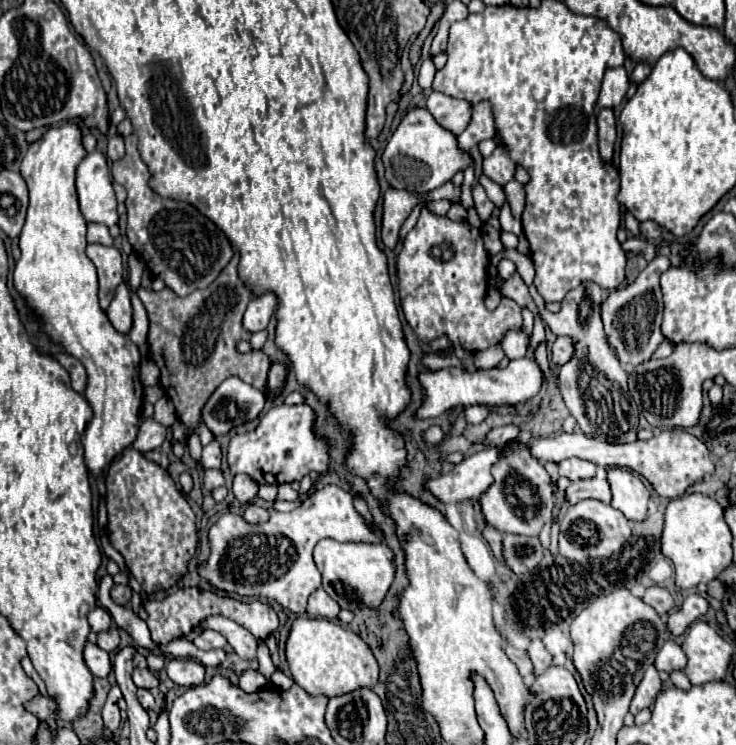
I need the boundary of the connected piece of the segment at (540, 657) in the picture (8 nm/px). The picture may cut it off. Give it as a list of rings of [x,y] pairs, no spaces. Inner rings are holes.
[[[532,640],[528,646],[528,656],[534,664],[534,676],[540,676],[544,670],[548,670],[552,666],[552,656],[550,652],[544,648],[544,644],[540,640]]]

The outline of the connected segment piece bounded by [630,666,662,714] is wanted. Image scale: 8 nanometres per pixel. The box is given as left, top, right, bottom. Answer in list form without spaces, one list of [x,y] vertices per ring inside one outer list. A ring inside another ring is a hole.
[[[650,666],[640,682],[640,686],[636,688],[636,694],[634,694],[634,700],[630,704],[630,712],[632,714],[638,714],[642,708],[650,708],[654,704],[654,698],[662,692],[662,680],[656,672],[654,666]]]

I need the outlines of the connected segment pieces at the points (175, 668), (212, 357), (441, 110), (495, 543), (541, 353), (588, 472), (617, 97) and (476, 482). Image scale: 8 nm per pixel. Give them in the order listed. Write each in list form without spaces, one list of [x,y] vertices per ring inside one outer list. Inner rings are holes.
[[[170,660],[166,666],[166,672],[170,676],[170,680],[178,686],[198,686],[204,682],[204,666],[196,664],[192,660]]]
[[[234,254],[222,274],[206,290],[196,290],[186,298],[178,298],[170,288],[154,292],[140,286],[136,292],[150,318],[148,340],[152,360],[162,372],[160,384],[186,426],[202,424],[202,406],[228,376],[238,376],[244,382],[266,390],[270,358],[262,350],[252,354],[240,354],[236,350],[240,340],[252,336],[242,326],[242,314],[252,298],[252,290],[238,276],[238,258],[240,254]]]
[[[432,92],[426,100],[428,110],[438,120],[440,126],[448,128],[452,134],[462,134],[472,118],[472,104],[466,100],[458,100],[446,96],[442,92]]]
[[[486,524],[486,526],[482,528],[482,536],[484,536],[484,538],[486,538],[486,542],[490,544],[490,548],[492,548],[494,556],[496,556],[496,558],[500,558],[500,560],[504,562],[504,558],[502,558],[502,532],[500,532],[500,530],[496,530],[494,526]]]
[[[542,342],[542,344],[538,346],[538,350],[534,352],[534,358],[536,358],[536,362],[542,366],[542,370],[544,370],[544,374],[546,374],[546,380],[548,380],[548,378],[552,378],[552,370],[550,370],[548,352],[546,352],[546,344],[544,344],[544,342]]]
[[[566,458],[566,462],[560,462],[560,476],[566,476],[570,480],[592,478],[594,474],[596,474],[596,464],[586,462],[582,458]]]
[[[622,66],[606,70],[604,72],[604,80],[602,80],[598,106],[600,108],[614,108],[614,106],[618,106],[624,100],[628,86],[630,86],[630,80],[628,80],[628,74],[626,74],[626,70]]]
[[[484,448],[470,458],[464,458],[450,472],[426,480],[430,490],[442,504],[456,504],[460,500],[478,500],[480,494],[494,482],[490,468],[498,462],[500,448]]]

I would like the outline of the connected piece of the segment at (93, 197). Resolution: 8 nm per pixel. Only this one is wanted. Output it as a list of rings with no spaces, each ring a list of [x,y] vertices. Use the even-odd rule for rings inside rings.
[[[100,150],[88,154],[80,162],[76,170],[76,188],[80,212],[86,222],[104,224],[108,228],[118,222],[110,168]]]

